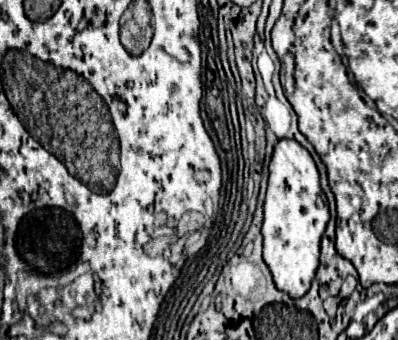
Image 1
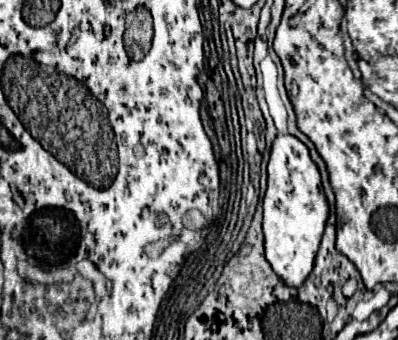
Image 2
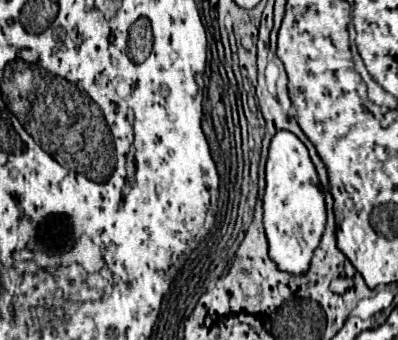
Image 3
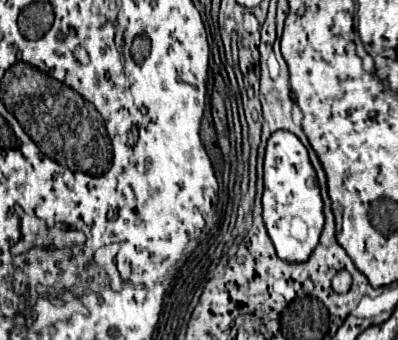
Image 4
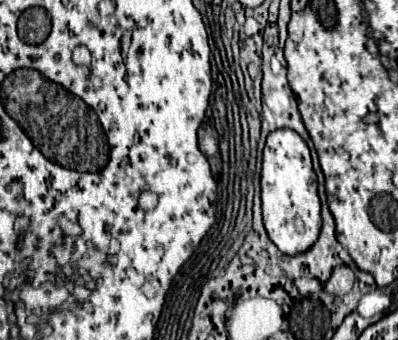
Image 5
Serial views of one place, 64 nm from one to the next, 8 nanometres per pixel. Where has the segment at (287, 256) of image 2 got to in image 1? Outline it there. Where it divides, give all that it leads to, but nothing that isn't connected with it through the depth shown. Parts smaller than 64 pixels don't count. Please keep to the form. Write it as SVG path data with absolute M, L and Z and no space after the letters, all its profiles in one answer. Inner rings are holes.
M280 140L270 162L270 178L264 202L264 262L272 274L274 286L290 298L302 298L318 268L320 240L330 220L328 202L320 188L320 176L308 150L296 140Z

